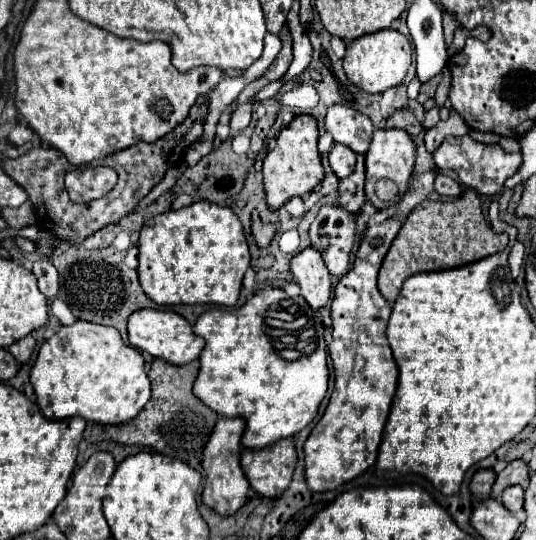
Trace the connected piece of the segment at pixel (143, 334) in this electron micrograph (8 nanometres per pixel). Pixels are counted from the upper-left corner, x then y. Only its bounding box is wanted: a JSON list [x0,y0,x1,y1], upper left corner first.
[129,309,205,365]

